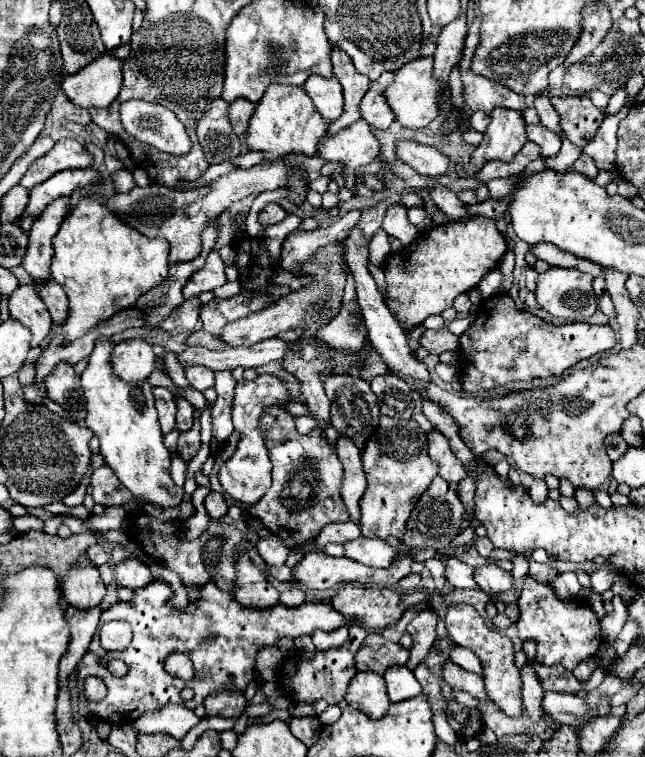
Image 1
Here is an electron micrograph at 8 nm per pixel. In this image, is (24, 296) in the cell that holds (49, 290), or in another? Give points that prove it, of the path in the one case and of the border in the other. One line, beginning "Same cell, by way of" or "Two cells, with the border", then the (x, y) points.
Two cells, with the border (31, 285), (46, 305), (52, 317), (53, 325)

